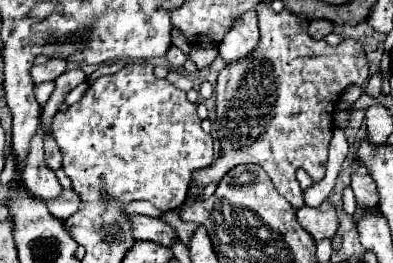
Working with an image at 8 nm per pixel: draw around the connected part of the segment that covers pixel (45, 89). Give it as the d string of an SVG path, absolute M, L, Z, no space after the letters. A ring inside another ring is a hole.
M40 83L34 87L34 93L36 93L36 99L40 105L44 105L48 101L52 91L54 91L54 83Z

